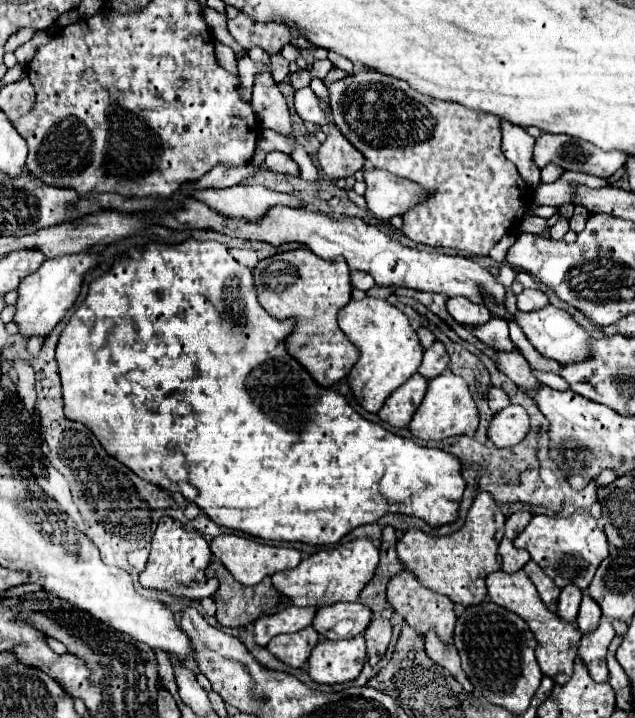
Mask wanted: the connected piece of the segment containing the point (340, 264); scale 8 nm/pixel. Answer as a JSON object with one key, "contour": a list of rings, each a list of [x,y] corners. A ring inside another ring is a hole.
{"contour":[[[308,248],[278,252],[258,262],[254,268],[254,282],[258,286],[258,300],[270,316],[296,318],[296,328],[286,338],[286,348],[316,378],[316,382],[330,388],[350,374],[360,358],[360,350],[340,330],[336,318],[338,310],[352,298],[350,268],[344,258],[322,260]]]}

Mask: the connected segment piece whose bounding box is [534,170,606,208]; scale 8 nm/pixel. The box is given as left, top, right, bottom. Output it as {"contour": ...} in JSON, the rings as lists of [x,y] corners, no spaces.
{"contour":[[[566,170],[556,182],[552,182],[552,184],[540,184],[536,188],[536,192],[534,192],[534,200],[538,204],[548,204],[548,206],[560,208],[562,204],[568,204],[572,200],[572,190],[576,190],[576,186],[604,188],[606,180],[590,176],[590,174],[568,172]]]}

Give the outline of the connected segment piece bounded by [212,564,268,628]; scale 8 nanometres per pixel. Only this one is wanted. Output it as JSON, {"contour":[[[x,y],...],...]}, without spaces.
{"contour":[[[218,564],[212,572],[220,580],[220,588],[214,594],[218,624],[230,628],[246,626],[266,612],[266,598],[260,598],[254,588],[236,582],[222,564]]]}

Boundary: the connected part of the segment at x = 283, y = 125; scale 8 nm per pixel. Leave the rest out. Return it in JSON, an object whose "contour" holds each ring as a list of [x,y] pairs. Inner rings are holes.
{"contour":[[[268,66],[260,74],[256,74],[256,82],[252,88],[252,108],[260,118],[264,128],[276,130],[280,134],[290,134],[290,110],[284,96],[278,90],[278,84],[272,80]]]}

